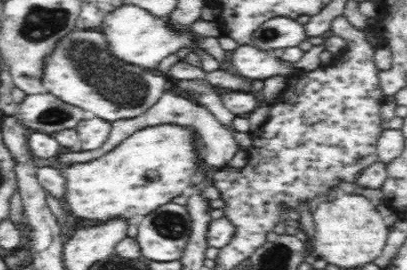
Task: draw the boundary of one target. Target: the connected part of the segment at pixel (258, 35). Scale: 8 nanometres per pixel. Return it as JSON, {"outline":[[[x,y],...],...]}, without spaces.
{"outline":[[[274,17],[261,23],[251,33],[251,39],[247,44],[261,51],[271,52],[271,49],[297,47],[303,41],[303,37],[305,33],[300,22],[285,17]]]}

